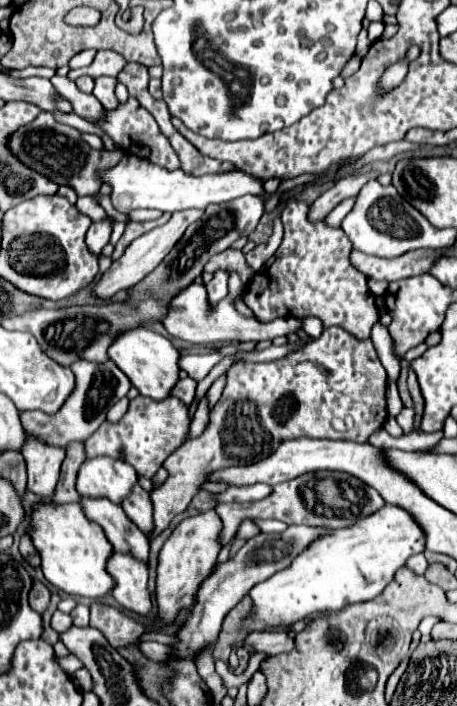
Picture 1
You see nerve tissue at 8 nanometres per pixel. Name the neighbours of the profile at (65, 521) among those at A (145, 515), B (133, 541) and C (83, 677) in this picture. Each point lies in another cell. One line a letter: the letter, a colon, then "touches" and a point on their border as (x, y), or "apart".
A: apart
B: touches (98, 525)
C: apart

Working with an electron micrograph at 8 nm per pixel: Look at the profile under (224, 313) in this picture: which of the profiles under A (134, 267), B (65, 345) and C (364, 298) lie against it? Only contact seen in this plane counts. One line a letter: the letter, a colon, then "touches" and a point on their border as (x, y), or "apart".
A: apart
B: touches (174, 298)
C: touches (276, 318)

